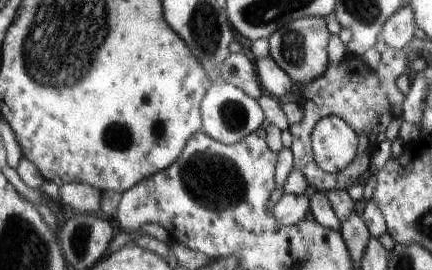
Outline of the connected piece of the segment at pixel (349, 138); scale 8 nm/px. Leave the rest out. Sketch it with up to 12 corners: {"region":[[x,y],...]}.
{"region":[[339,116],[313,128],[312,150],[327,173],[355,159],[358,137]]}

